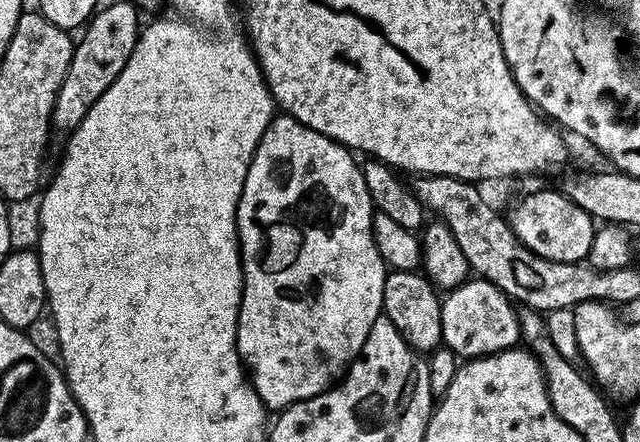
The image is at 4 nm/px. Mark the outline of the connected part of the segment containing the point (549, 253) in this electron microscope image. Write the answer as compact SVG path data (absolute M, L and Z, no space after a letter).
M560 189L555 191L536 191L533 195L524 195L509 211L506 211L506 218L512 232L534 253L546 257L550 261L559 263L579 263L587 260L590 253L590 245L596 236L596 227L591 215L588 215L574 201L570 201L567 195Z

